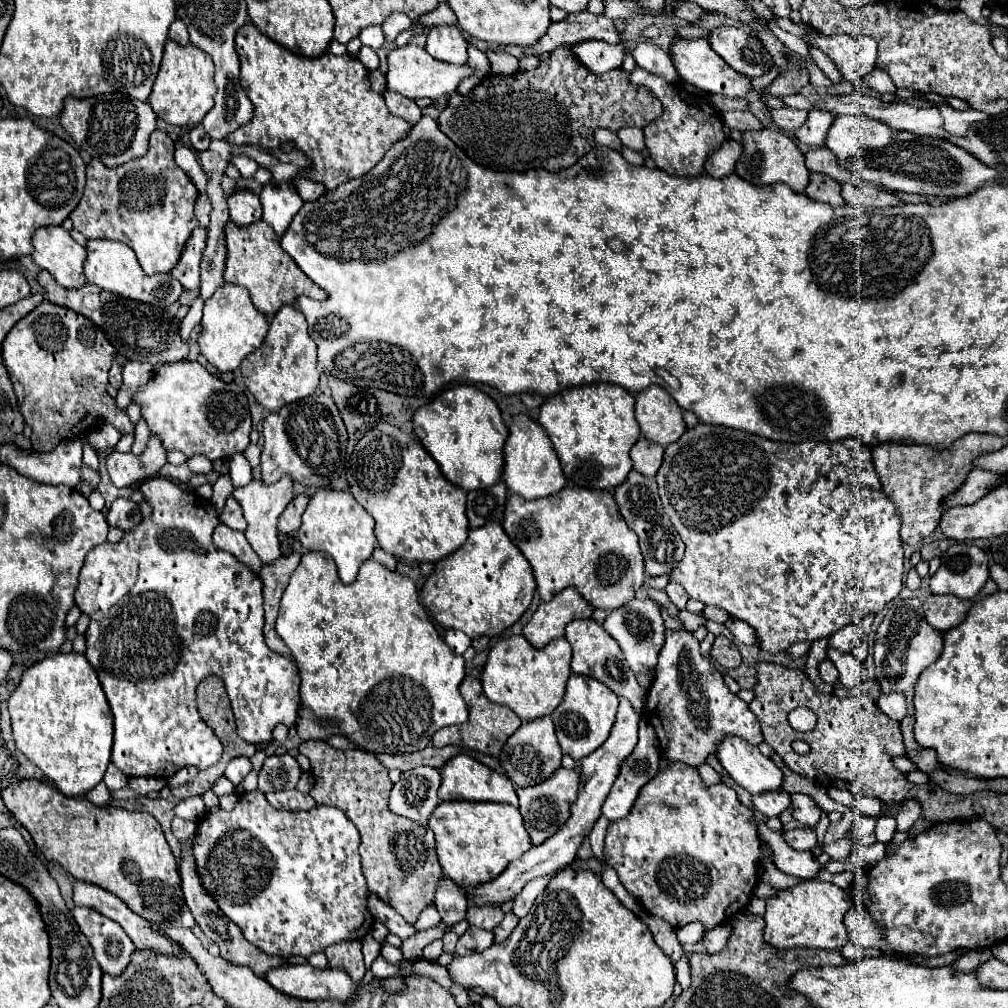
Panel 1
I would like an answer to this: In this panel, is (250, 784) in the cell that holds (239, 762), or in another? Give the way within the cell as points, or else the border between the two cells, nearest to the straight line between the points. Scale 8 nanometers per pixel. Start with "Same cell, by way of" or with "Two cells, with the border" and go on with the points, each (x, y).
Two cells, with the border (235, 786), (240, 785), (244, 778), (253, 769)

